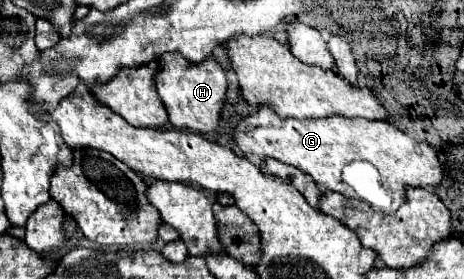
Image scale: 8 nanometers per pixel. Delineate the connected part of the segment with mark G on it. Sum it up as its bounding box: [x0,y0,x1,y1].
[230,106,442,214]

